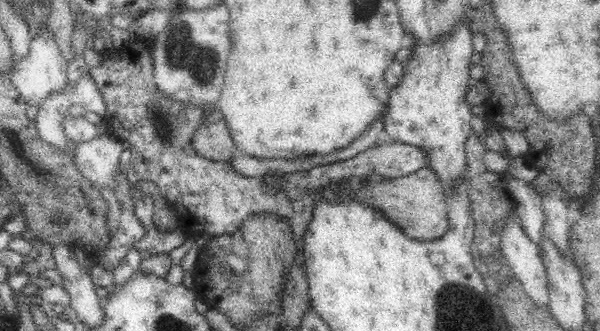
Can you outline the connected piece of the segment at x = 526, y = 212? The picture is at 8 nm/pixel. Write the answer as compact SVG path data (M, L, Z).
M506 173L506 179L512 195L517 201L517 213L520 220L520 228L526 232L526 236L532 240L537 247L542 247L543 225L545 215L543 212L541 194L536 192L529 183L521 181L520 177L512 178Z

